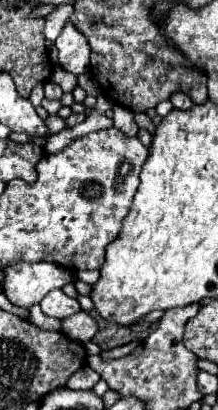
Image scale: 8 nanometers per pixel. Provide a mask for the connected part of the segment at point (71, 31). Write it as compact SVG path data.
M70 20L64 24L60 36L56 38L58 48L58 62L66 72L72 72L74 76L82 76L88 70L90 64L90 44L86 36L70 24Z

